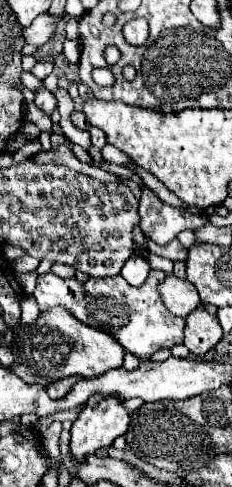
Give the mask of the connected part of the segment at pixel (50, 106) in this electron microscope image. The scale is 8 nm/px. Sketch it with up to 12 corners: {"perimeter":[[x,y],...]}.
{"perimeter":[[47,88],[35,92],[35,104],[47,114],[55,110],[55,96]]}

